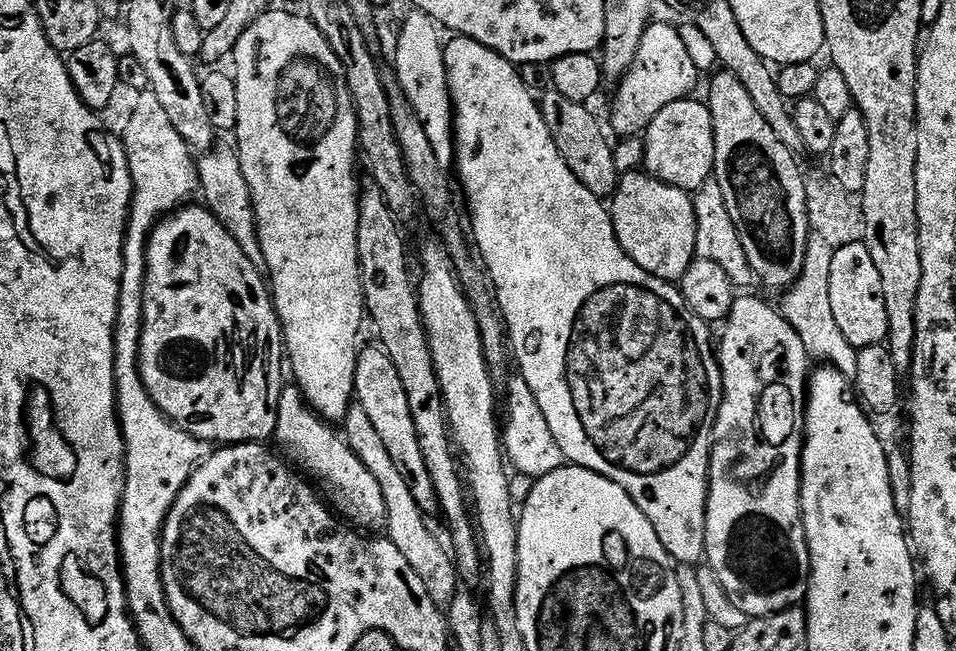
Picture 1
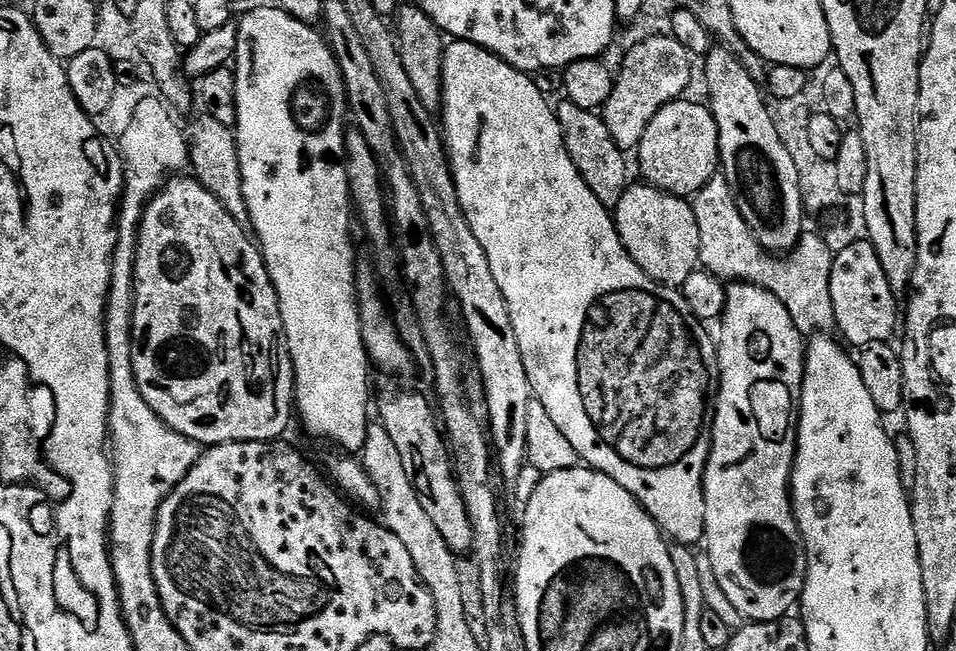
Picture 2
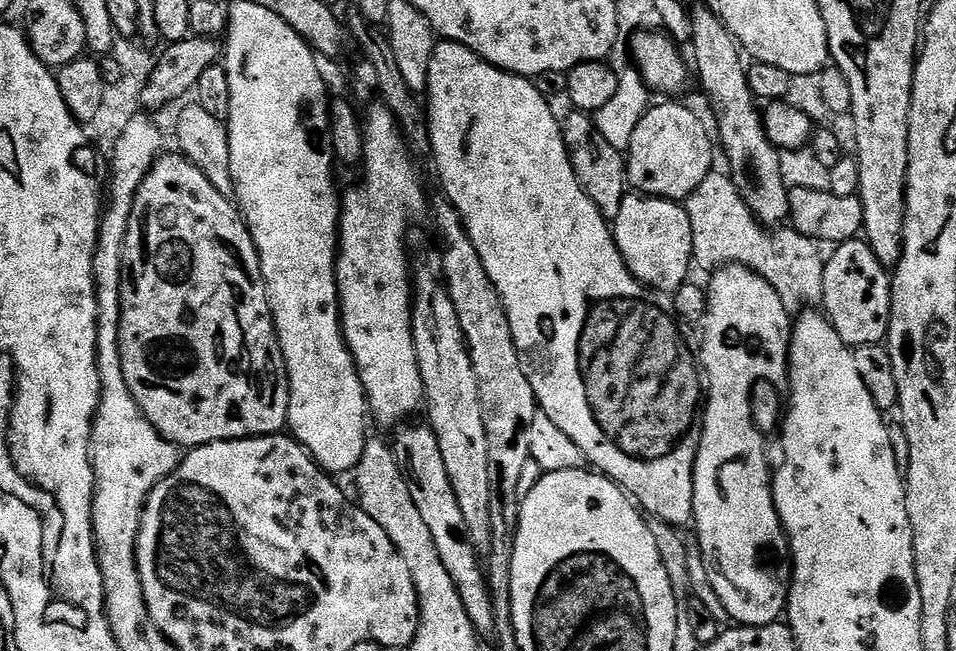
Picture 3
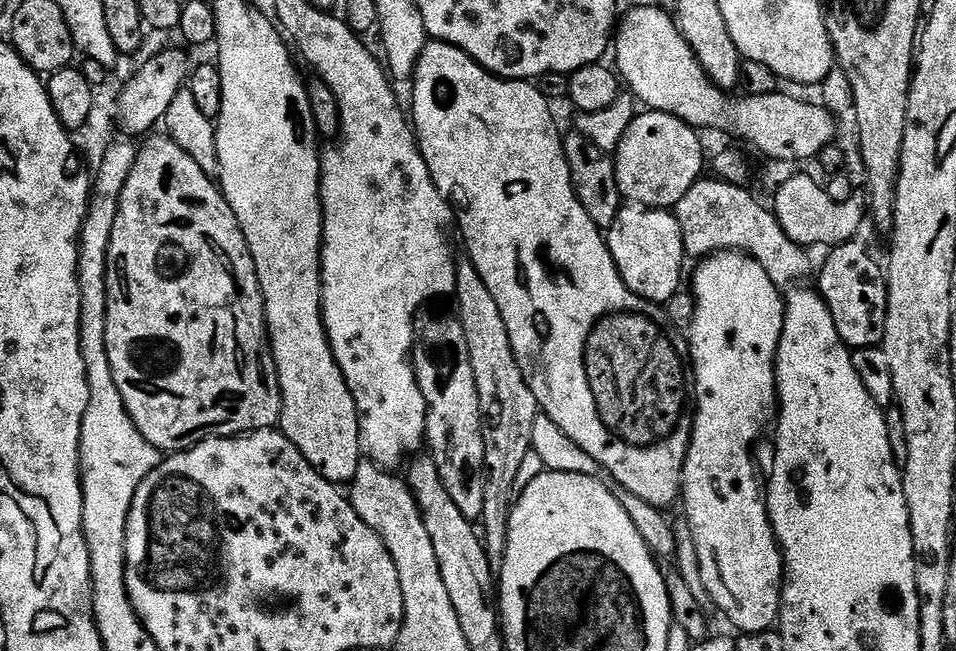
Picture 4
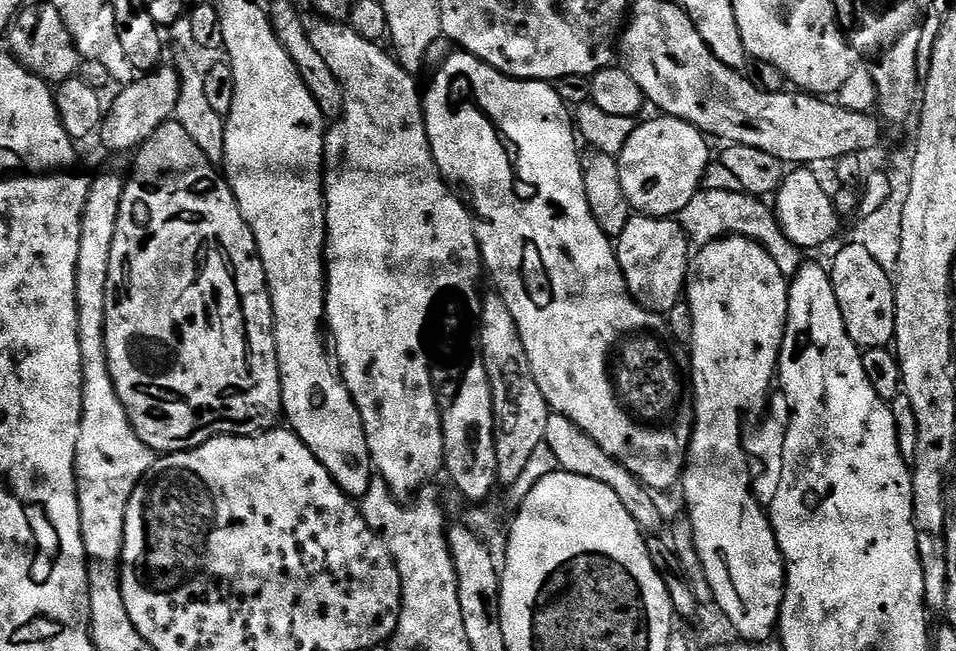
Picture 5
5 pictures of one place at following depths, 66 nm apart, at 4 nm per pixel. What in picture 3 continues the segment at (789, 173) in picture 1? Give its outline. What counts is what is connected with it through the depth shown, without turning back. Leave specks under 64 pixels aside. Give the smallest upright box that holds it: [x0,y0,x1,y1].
[690,8,790,226]

